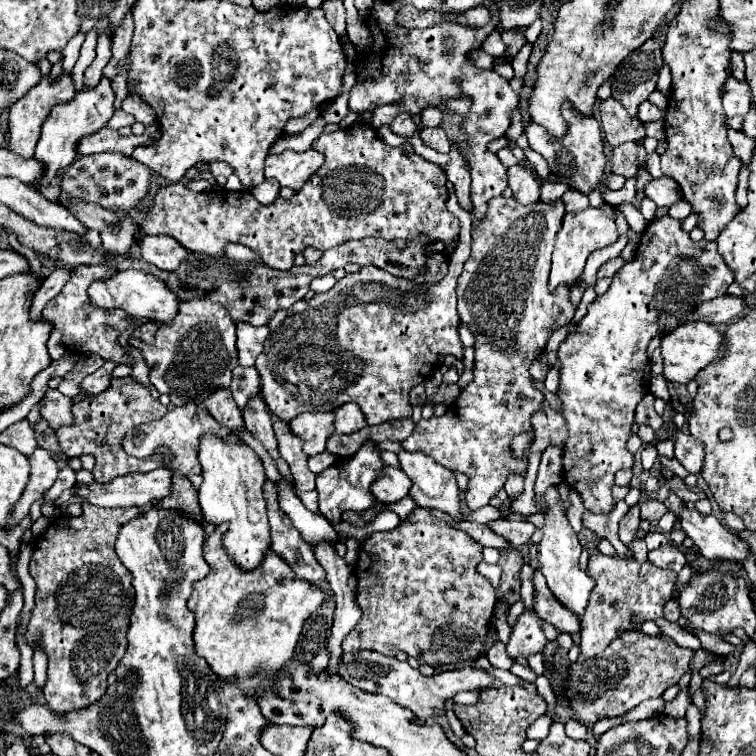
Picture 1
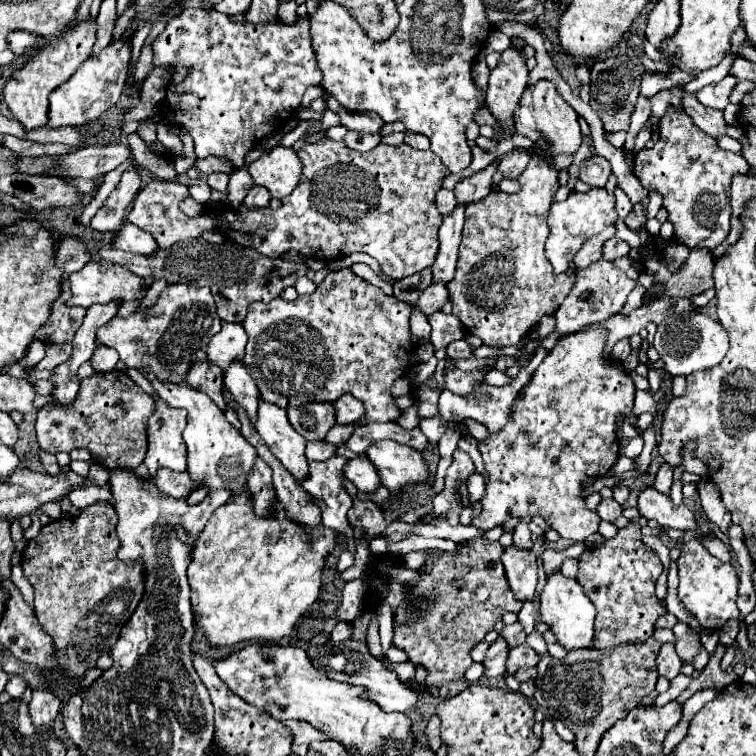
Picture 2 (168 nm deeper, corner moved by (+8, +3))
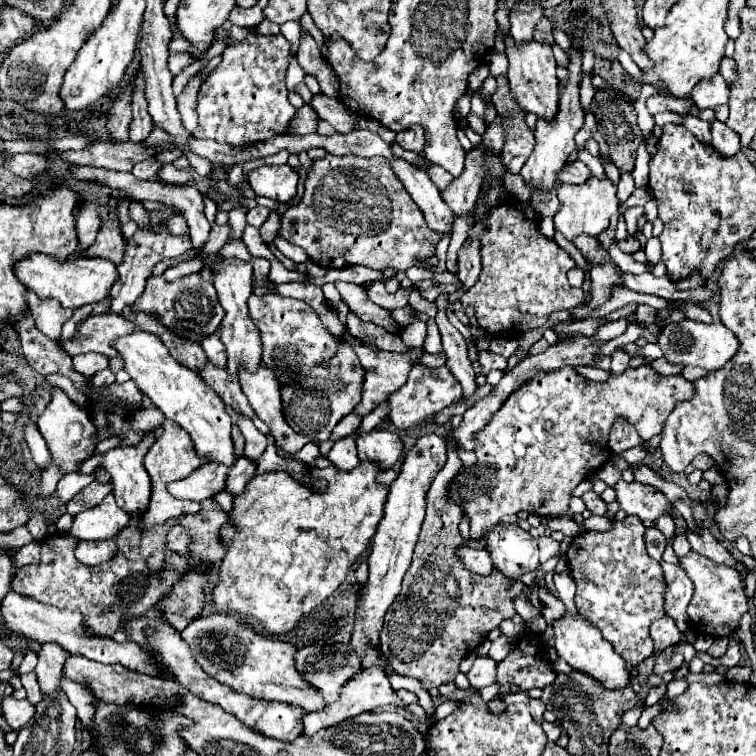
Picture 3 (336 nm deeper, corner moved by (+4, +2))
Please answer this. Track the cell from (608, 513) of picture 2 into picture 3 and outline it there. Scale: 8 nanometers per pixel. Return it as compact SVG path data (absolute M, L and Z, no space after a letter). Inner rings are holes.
M590 490L590 492L586 492L582 498L584 498L584 502L586 502L586 508L588 508L592 514L606 516L606 502L604 502L598 494L594 494L594 492Z

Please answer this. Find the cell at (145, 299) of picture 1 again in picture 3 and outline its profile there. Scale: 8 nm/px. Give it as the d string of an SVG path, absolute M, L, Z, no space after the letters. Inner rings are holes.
M32 254L30 258L24 258L16 264L16 276L22 284L26 284L30 290L34 290L40 298L56 298L64 308L80 308L92 302L100 302L108 296L110 288L118 280L118 268L116 264L104 260L104 258L72 258L64 264L56 262L52 256L44 254Z

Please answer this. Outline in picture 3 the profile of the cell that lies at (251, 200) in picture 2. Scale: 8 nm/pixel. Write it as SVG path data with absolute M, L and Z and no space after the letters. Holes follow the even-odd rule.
M254 206L254 208L250 208L248 210L248 214L246 214L246 220L248 220L248 224L252 224L252 226L256 226L256 228L260 228L262 224L264 224L264 220L268 218L268 208L264 208L264 206Z

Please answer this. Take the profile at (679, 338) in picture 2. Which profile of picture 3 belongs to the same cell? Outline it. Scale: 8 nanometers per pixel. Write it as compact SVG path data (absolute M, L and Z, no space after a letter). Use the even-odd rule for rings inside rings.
M684 318L682 322L670 322L662 328L658 346L662 348L664 358L670 364L680 364L684 368L698 366L698 368L704 368L706 372L714 372L714 370L722 368L736 354L738 338L722 324L704 324L704 322Z

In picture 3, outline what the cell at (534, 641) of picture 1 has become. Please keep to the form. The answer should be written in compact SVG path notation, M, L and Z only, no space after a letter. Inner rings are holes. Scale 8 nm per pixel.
M478 656L474 660L474 666L466 674L470 680L470 686L476 690L482 690L484 686L496 682L496 662L490 656Z

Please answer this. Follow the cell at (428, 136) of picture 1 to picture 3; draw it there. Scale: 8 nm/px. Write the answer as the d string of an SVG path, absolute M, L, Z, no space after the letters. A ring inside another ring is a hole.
M410 126L408 130L396 134L396 142L398 142L402 148L420 154L422 148L424 148L424 130L422 130L420 126Z

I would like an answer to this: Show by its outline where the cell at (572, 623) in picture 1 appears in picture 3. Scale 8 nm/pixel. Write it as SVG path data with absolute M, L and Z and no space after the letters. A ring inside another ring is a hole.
M498 524L498 528L484 538L484 542L490 550L494 566L512 580L520 580L522 574L534 572L540 564L538 540L516 524Z

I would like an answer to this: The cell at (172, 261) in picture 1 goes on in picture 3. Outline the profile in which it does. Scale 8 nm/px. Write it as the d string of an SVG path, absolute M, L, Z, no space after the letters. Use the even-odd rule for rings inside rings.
M108 220L100 226L98 238L86 250L86 256L100 256L114 264L122 264L128 246L130 246L130 240L122 236L122 224L118 220Z

